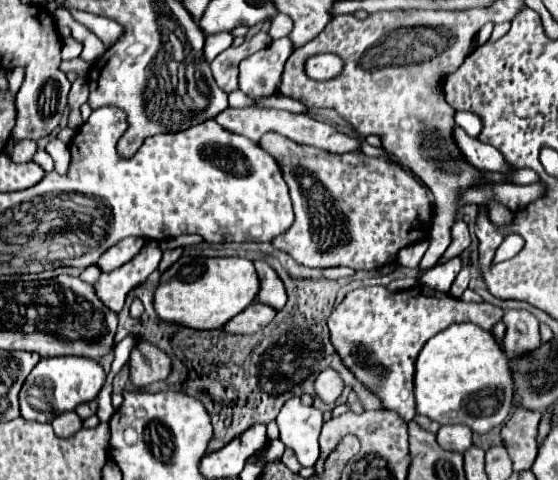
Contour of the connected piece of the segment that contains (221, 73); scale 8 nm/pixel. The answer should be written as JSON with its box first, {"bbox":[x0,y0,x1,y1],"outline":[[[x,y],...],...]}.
{"bbox":[211,31,271,94],"outline":[[[260,31],[259,34],[255,34],[251,40],[245,40],[241,46],[231,46],[229,50],[221,52],[213,62],[211,62],[211,72],[213,72],[213,78],[217,82],[217,86],[231,94],[233,90],[239,88],[239,82],[237,82],[237,66],[243,58],[247,58],[249,54],[253,54],[255,50],[261,50],[265,48],[267,44],[271,42],[269,34],[267,32]]]}

